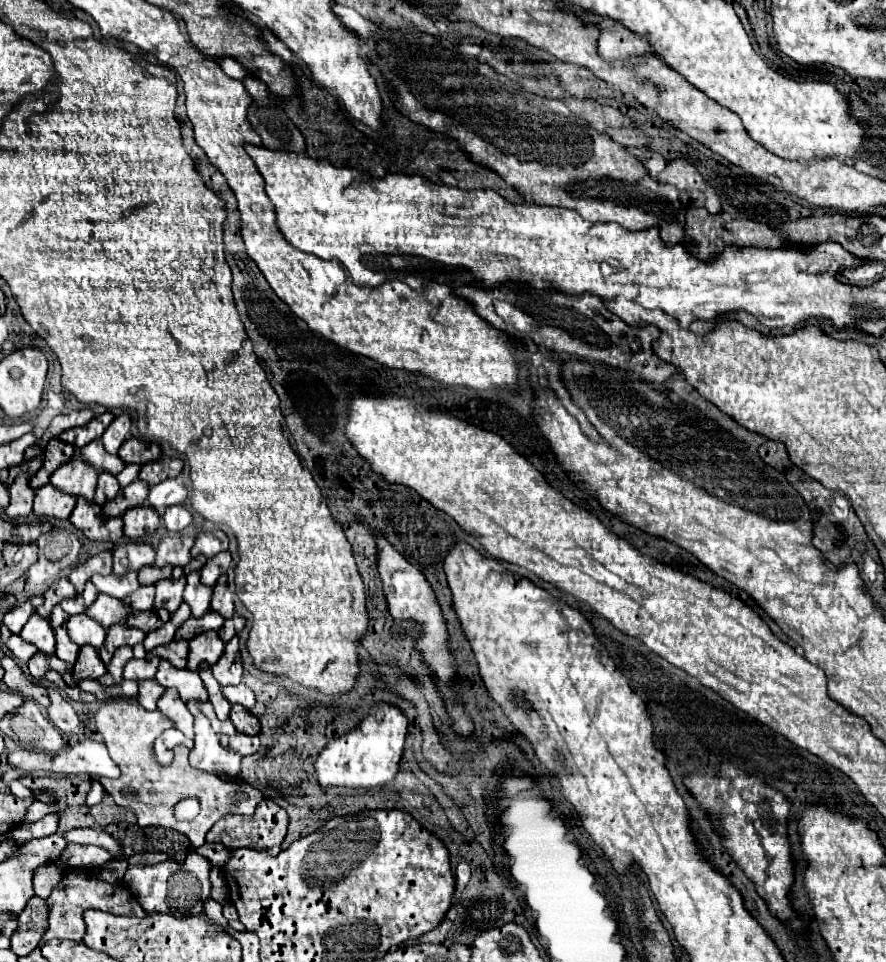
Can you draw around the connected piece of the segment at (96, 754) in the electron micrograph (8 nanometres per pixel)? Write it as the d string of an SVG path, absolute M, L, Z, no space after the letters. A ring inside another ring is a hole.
M85 740L63 752L63 770L71 774L93 774L117 778L121 772L111 760L103 742Z

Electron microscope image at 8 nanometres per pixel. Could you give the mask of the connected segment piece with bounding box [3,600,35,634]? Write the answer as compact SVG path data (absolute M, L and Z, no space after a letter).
M27 600L27 602L23 602L23 604L15 606L15 608L11 608L9 612L5 612L3 624L7 624L13 634L19 634L21 628L23 628L23 624L29 620L29 616L31 616L33 612L35 612L35 606Z

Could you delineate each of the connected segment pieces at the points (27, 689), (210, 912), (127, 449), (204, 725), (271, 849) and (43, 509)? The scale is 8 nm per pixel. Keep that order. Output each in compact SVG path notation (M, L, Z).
M5 656L1 658L1 666L5 668L5 676L3 676L3 682L11 688L11 690L17 690L23 698L29 698L29 700L35 700L39 706L47 708L49 706L49 696L47 696L47 690L39 684L35 684L29 676L23 674L23 670L19 668L19 664Z
M211 898L205 902L205 908L203 908L203 912L211 918L211 922L215 922L215 924L227 924L227 920L225 920L221 910L223 910L223 906L219 902L211 900Z
M129 438L123 442L123 446L117 452L125 462L129 464L147 464L161 456L161 448L155 442L143 442L137 438Z
M199 712L195 716L195 746L189 754L189 762L205 772L237 776L241 768L241 754L231 748L223 748L219 736L211 728L211 722Z
M265 798L259 802L257 810L251 816L241 816L241 814L225 814L209 832L207 832L207 842L223 842L225 846L237 850L237 848L257 848L257 850L267 850L269 854L279 854L281 852L281 842L287 836L287 826L289 818L287 812L273 800Z
M45 484L37 490L35 494L35 504L33 504L33 512L43 518L43 516L53 516L53 518L69 518L69 514L73 512L77 504L77 498L51 486Z

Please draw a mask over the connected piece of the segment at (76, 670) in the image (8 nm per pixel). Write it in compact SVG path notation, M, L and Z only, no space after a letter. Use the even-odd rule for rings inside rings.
M81 646L71 672L75 682L81 682L83 678L99 678L103 676L103 672L105 672L105 664L101 662L97 650L93 646Z

